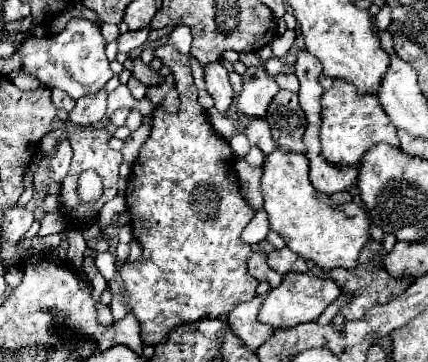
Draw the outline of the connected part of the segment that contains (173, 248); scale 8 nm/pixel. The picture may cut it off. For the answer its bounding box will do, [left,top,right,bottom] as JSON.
[120,44,258,346]

